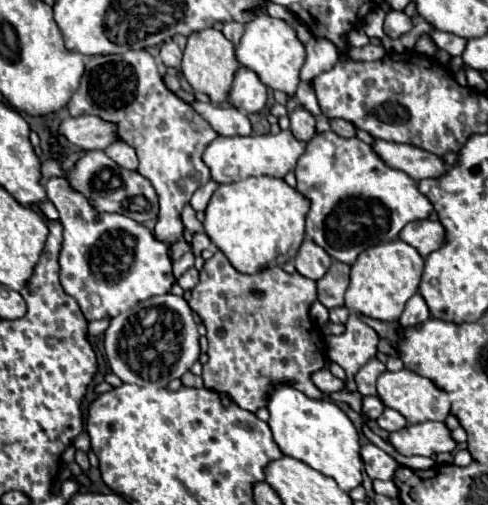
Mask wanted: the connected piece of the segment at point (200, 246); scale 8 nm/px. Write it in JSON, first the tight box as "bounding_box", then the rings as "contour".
{"bounding_box":[191,232,210,254],"contour":[[[205,232],[196,233],[192,236],[191,248],[194,254],[200,254],[202,250],[206,250],[206,248],[210,248],[210,240],[208,240],[208,236]]]}

